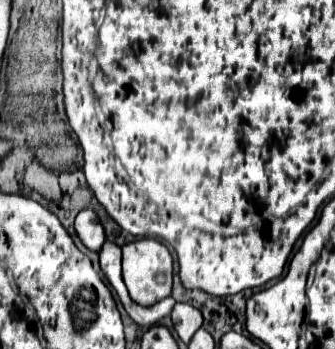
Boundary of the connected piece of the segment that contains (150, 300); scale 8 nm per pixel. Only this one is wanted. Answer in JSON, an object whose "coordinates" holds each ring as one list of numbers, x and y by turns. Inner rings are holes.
{"coordinates":[[137,239,121,247,123,251,123,281,131,299,139,305,155,305,159,299,171,295,173,257,169,249,157,239]]}

